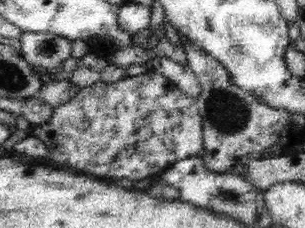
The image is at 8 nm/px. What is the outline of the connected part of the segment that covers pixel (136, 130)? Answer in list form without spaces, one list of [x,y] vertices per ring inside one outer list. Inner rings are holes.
[[[147,71],[129,76],[115,83],[97,81],[83,87],[72,98],[53,108],[48,122],[32,126],[32,137],[47,145],[49,158],[58,164],[65,163],[89,175],[111,179],[128,179],[133,183],[159,176],[180,159],[196,157],[203,148],[203,118],[199,113],[196,98],[183,93],[173,82],[156,71]]]

